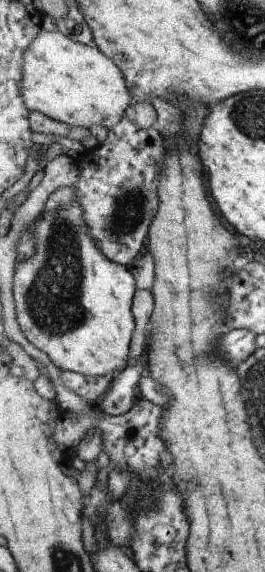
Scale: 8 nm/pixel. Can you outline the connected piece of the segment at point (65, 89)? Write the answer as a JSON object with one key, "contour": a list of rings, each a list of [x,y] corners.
{"contour":[[[44,29],[27,49],[21,93],[29,111],[69,126],[85,128],[103,125],[110,129],[130,115],[133,101],[121,69],[97,45],[83,45],[63,33]]]}

